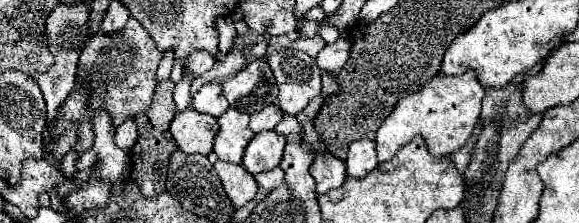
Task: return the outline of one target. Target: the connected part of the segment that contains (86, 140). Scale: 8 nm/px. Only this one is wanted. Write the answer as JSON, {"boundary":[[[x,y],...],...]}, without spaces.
{"boundary":[[[129,18],[127,26],[119,34],[101,34],[93,36],[89,44],[83,48],[79,56],[79,76],[89,82],[89,116],[79,128],[79,142],[77,152],[85,152],[93,146],[93,114],[97,108],[109,108],[113,112],[113,126],[117,128],[127,118],[137,116],[149,108],[155,84],[157,84],[157,66],[163,58],[163,52],[157,48],[155,40],[149,36],[149,32],[135,20]]]}

